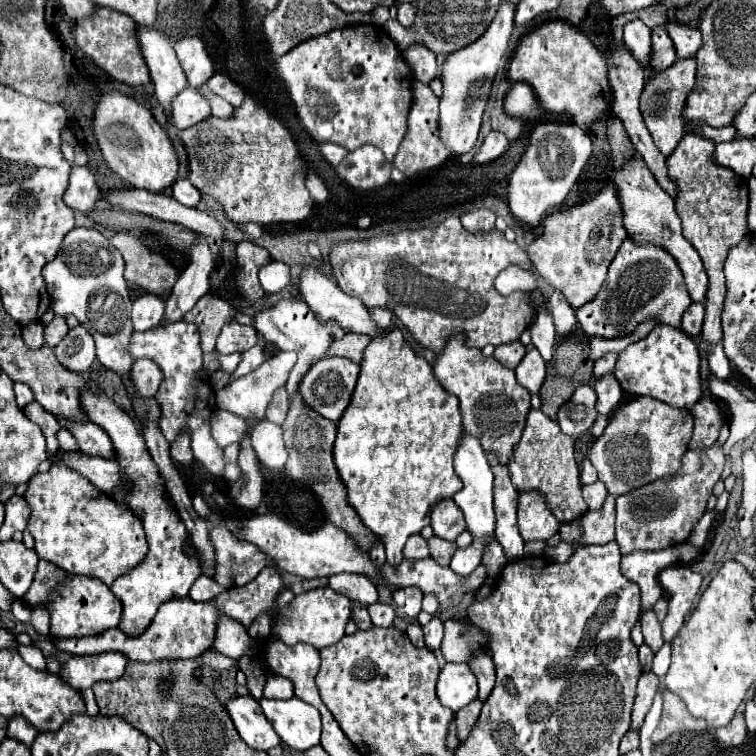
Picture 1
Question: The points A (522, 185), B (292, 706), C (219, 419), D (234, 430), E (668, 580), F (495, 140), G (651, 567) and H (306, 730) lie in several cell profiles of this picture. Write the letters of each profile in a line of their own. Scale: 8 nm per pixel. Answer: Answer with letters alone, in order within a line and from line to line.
A
B H
C D
E
F
G

